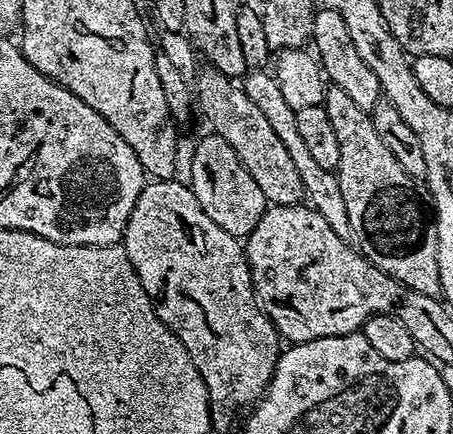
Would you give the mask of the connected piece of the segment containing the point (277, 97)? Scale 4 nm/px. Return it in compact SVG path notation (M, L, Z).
M251 70L242 77L241 87L245 94L249 94L249 99L260 108L261 114L269 121L269 126L277 133L277 138L281 138L285 151L289 158L293 158L293 166L297 166L297 174L301 174L301 186L306 203L314 208L325 222L329 222L329 227L337 233L337 238L348 242L354 241L353 226L349 226L349 210L345 210L345 194L341 194L341 182L335 172L325 170L325 166L320 166L311 153L306 148L305 142L301 138L301 133L297 131L297 114L293 106L281 94L281 86L274 75L270 76L267 70Z

